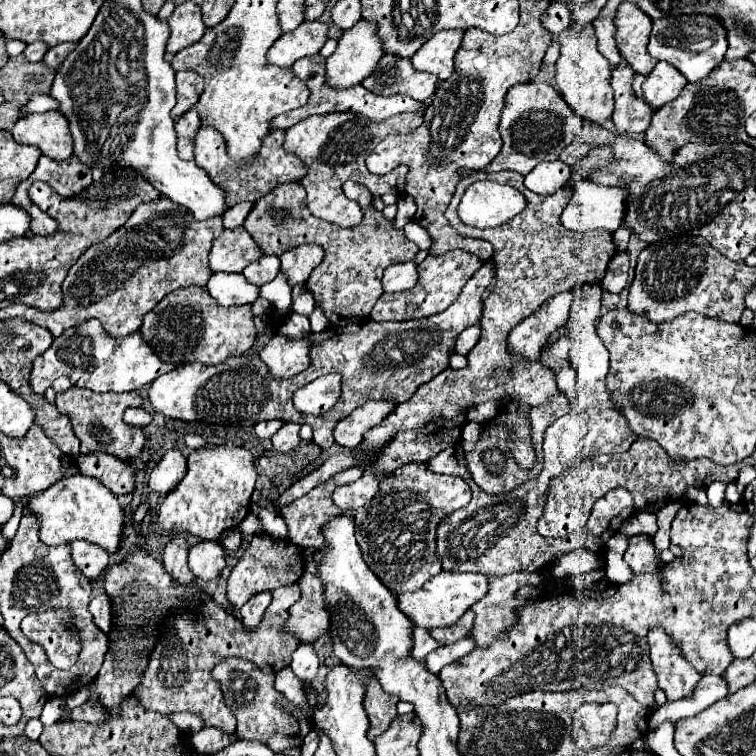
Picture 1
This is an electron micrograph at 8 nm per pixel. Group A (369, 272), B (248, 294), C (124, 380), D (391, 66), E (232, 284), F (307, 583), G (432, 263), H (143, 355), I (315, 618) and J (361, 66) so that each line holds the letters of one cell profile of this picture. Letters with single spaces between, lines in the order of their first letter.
A
B E
C H
D
F I
G
J

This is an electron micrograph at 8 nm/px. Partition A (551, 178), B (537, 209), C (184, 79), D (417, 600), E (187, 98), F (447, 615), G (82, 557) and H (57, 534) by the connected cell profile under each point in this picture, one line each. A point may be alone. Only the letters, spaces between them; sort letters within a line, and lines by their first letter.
A
B
C E
D F
G
H

